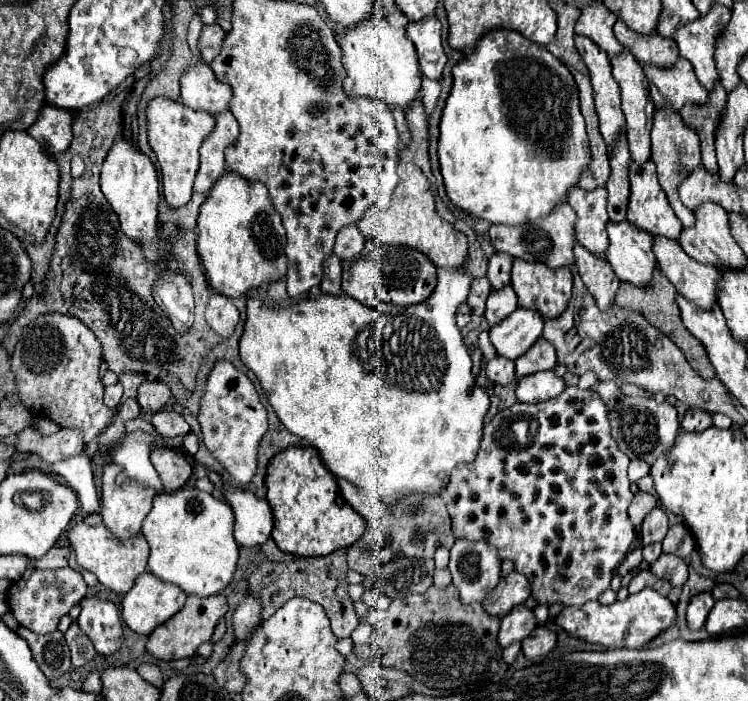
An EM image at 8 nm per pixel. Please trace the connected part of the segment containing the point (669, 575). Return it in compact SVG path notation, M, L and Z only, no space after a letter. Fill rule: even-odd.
M661 554L649 568L657 578L671 582L671 586L683 586L687 582L687 564L677 556Z

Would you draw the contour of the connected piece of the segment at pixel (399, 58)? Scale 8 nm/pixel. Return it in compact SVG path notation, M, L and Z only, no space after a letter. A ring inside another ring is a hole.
M375 16L351 28L341 38L343 66L347 68L347 80L343 82L349 98L377 98L385 102L389 110L399 108L403 114L411 110L417 98L421 98L421 70L415 46L407 40L403 28L395 28L385 16Z

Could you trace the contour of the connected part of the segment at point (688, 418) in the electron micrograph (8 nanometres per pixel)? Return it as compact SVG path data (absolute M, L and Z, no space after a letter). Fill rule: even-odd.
M689 408L681 420L681 430L685 430L685 432L703 432L711 426L713 426L711 414L705 410L699 410L699 408Z

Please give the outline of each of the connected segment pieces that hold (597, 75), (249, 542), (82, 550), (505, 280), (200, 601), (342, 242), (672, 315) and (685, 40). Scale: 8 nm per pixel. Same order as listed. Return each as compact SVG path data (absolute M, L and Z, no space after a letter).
M575 36L575 46L581 54L581 60L589 68L591 84L595 90L595 110L599 116L599 128L601 136L607 144L609 154L613 154L613 146L619 140L619 136L627 130L625 118L621 112L621 98L619 98L619 86L611 74L611 62L607 60L607 54L597 48L589 38Z
M209 472L209 480L215 486L221 486L231 508L235 514L235 540L239 546L263 546L273 530L273 516L267 500L261 500L253 496L251 492L243 490L231 490L227 484L223 484L221 476L215 472Z
M81 522L81 524L73 526L67 532L67 540L69 540L71 550L75 552L77 564L83 570L93 572L99 578L99 582L105 588L113 590L115 594L129 592L129 588L133 586L135 578L147 570L149 550L147 550L147 542L145 542L143 534L137 534L129 542L119 542L103 524L101 526L87 526L85 522Z
M493 254L489 258L487 278L493 290L499 290L511 284L511 266L513 266L513 258L509 254Z
M223 594L217 596L207 596L207 598L197 598L197 596L187 596L187 604L185 608L175 614L173 618L169 618L165 624L157 626L151 636L147 636L147 652L151 656L155 656L161 662L169 662L169 660L179 660L179 658L191 658L199 644L211 640L213 636L213 628L217 624L219 618L225 616L225 612L229 610L227 598Z
M353 224L353 226L343 228L337 234L337 242L335 242L335 250L333 252L335 252L335 256L341 262L351 262L351 260L355 260L361 254L363 244L365 244L365 240L363 240L361 232L357 230L357 226Z
M655 270L651 288L635 288L635 286L629 286L629 284L621 284L621 288L619 288L619 292L617 292L615 304L621 306L621 308L629 308L629 310L635 310L635 312L643 314L643 316L647 318L647 322L651 322L657 330L663 330L663 334L667 334L667 336L679 346L679 350L685 354L687 362L693 366L693 370L695 370L701 378L711 380L711 378L717 376L717 374L715 374L715 368L711 366L703 344L683 326L683 320L681 320L681 316L679 316L679 306L677 306L675 298L677 298L677 292L675 292L675 288L671 286L671 282L669 282L659 270Z
M713 6L707 16L701 16L693 24L675 32L679 56L687 58L693 64L699 82L709 92L713 92L719 84L719 74L715 66L715 42L729 20L731 10L723 6Z

